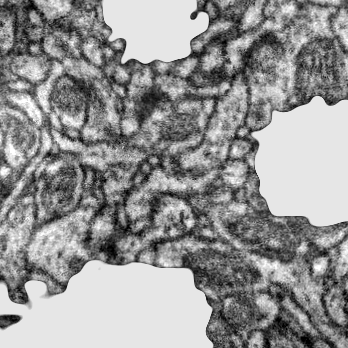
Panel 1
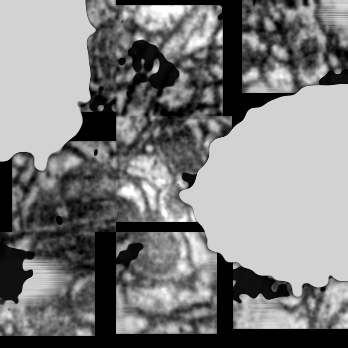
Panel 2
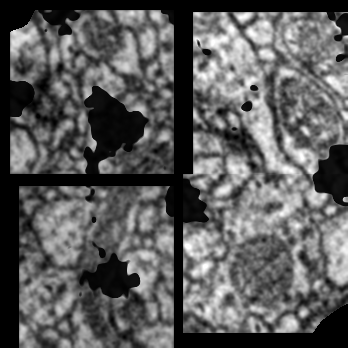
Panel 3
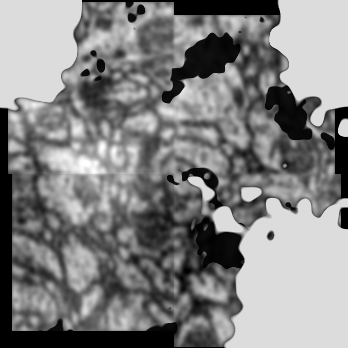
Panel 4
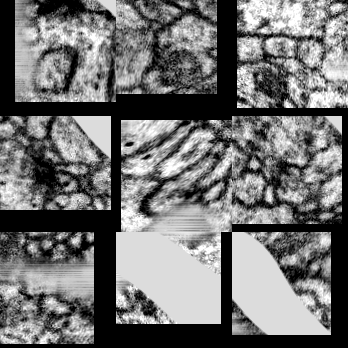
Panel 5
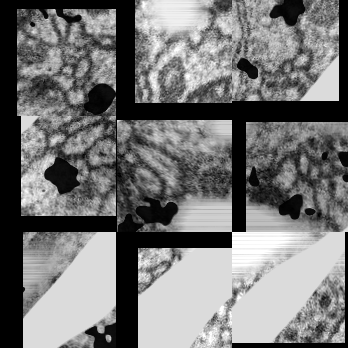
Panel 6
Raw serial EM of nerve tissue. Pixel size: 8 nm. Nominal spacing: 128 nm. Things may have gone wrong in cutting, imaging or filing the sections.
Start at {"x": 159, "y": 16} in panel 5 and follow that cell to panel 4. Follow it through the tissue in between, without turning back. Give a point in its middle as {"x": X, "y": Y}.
{"x": 240, "y": 169}

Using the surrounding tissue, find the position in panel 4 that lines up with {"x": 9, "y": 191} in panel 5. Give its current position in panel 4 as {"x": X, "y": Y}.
{"x": 131, "y": 314}

